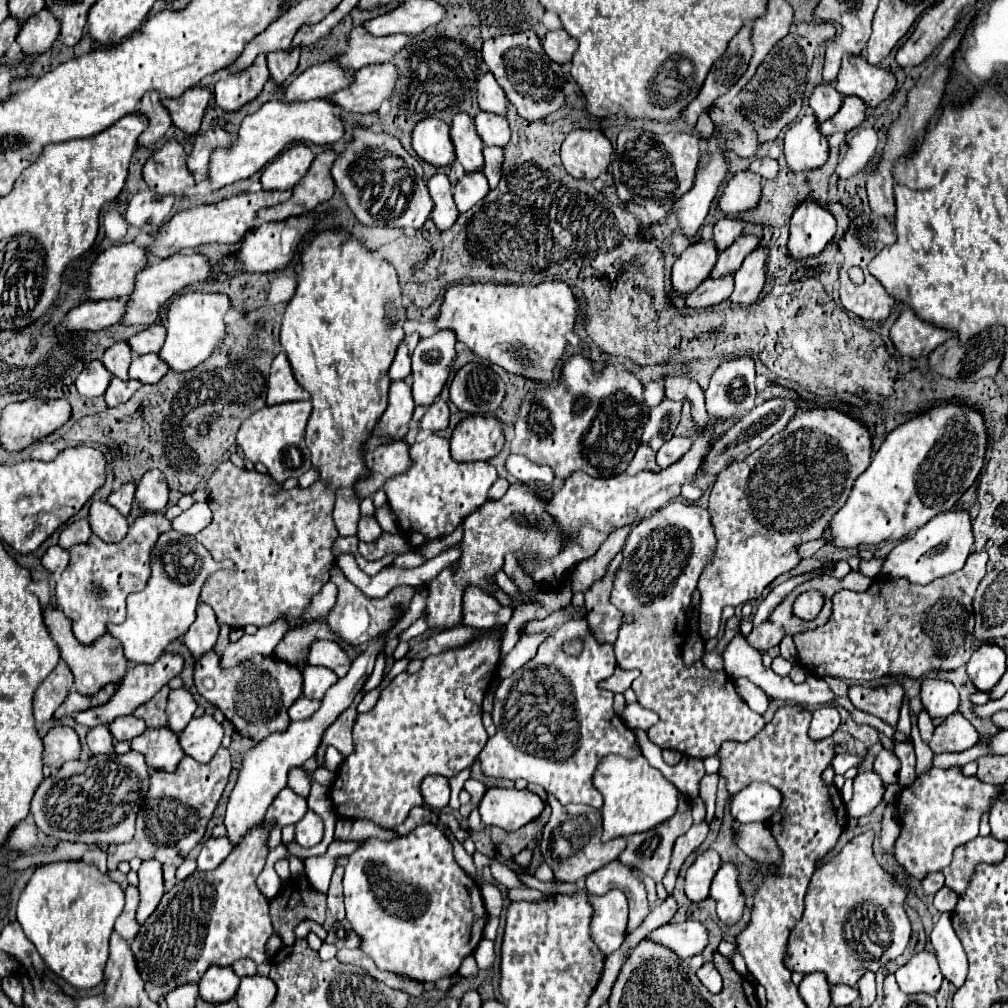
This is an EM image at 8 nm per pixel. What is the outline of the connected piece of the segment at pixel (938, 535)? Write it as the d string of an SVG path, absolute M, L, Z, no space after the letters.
M947 510L945 514L933 518L933 522L919 528L913 538L905 538L901 544L897 544L885 556L881 576L907 578L913 584L929 584L945 574L961 570L967 556L971 554L971 548L973 548L973 534L969 514L963 510Z

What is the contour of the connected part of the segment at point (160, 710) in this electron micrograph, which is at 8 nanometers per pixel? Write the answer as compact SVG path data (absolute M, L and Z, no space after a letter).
M165 686L163 690L159 690L159 694L151 698L151 702L139 706L139 708L135 710L135 716L143 718L145 724L147 724L149 728L161 728L161 726L167 726L167 718L165 718L167 694L169 694L169 686Z

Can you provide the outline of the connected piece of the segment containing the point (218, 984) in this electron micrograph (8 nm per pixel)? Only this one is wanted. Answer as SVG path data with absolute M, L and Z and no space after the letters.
M211 966L199 982L199 996L209 1004L223 1004L235 998L239 978L229 966Z

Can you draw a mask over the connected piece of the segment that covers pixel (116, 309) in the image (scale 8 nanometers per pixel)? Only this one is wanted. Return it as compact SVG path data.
M113 298L113 300L89 300L75 306L65 322L57 328L57 332L65 330L101 330L105 326L119 324L125 316L129 298Z

